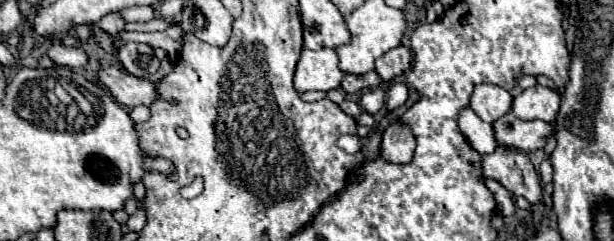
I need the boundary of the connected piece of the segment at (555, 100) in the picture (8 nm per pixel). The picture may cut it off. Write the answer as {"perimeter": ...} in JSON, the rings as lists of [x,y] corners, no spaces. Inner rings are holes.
{"perimeter":[[[535,85],[525,89],[521,95],[513,99],[513,113],[519,119],[541,119],[541,121],[555,121],[561,105],[561,95],[557,89],[549,89],[543,85]]]}

